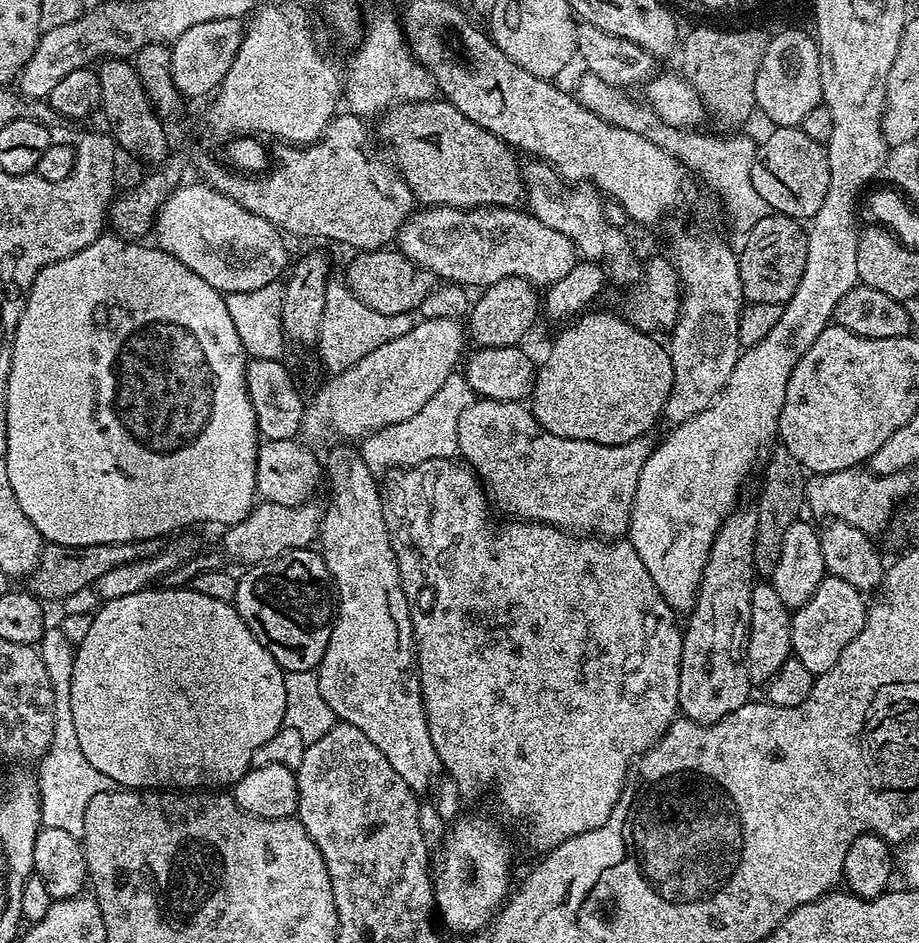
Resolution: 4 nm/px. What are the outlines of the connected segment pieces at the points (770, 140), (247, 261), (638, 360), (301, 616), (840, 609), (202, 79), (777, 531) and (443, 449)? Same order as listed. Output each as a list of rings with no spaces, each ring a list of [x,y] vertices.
[[[799,126],[794,128],[771,129],[772,133],[757,143],[752,159],[752,181],[754,190],[772,207],[773,212],[780,212],[801,222],[811,221],[830,190],[830,162],[827,147],[814,138],[809,138]]]
[[[184,182],[170,192],[156,216],[155,236],[161,252],[178,258],[182,266],[194,270],[202,282],[210,282],[221,294],[270,286],[285,275],[290,264],[279,228],[258,214],[250,214],[250,210],[242,210],[238,202],[230,202],[226,194],[218,194],[203,182]]]
[[[587,311],[578,316],[572,323],[569,323],[556,338],[551,346],[543,364],[537,367],[536,381],[533,384],[533,393],[530,397],[530,407],[532,410],[533,421],[548,432],[549,437],[570,438],[574,441],[590,441],[598,445],[622,445],[626,442],[634,441],[640,436],[645,436],[650,432],[650,428],[661,419],[666,402],[669,398],[673,386],[673,366],[670,358],[669,349],[664,347],[656,340],[653,335],[637,330],[631,323],[608,312]]]
[[[289,548],[278,558],[253,564],[245,572],[248,573],[244,577],[241,575],[236,581],[234,607],[242,622],[250,626],[254,638],[258,638],[258,642],[262,642],[266,650],[270,650],[285,673],[312,672],[319,668],[322,654],[326,654],[334,623],[334,585],[324,557],[312,548]]]
[[[825,575],[824,581],[801,608],[792,612],[792,656],[813,674],[828,672],[846,646],[864,628],[865,597],[850,582]]]
[[[218,18],[214,22],[198,22],[198,26],[190,26],[186,34],[182,34],[170,45],[174,86],[185,97],[196,96],[199,92],[215,93],[226,78],[226,70],[230,70],[230,62],[234,62],[234,54],[238,54],[238,46],[244,40],[246,24],[243,19]]]
[[[783,446],[773,447],[767,456],[763,461],[764,485],[760,488],[760,497],[754,501],[756,509],[754,566],[757,573],[764,578],[770,578],[774,574],[774,566],[778,566],[778,557],[782,555],[782,541],[786,530],[790,530],[794,521],[801,519],[806,508],[804,498],[806,473],[798,458],[794,458],[794,454],[790,454]]]
[[[449,374],[446,382],[442,382],[442,390],[414,414],[406,422],[398,422],[394,426],[386,426],[379,432],[373,432],[359,445],[360,456],[371,472],[383,474],[387,468],[403,470],[413,468],[427,460],[447,460],[459,453],[458,418],[462,418],[462,410],[470,406],[474,393],[470,382],[462,374]]]

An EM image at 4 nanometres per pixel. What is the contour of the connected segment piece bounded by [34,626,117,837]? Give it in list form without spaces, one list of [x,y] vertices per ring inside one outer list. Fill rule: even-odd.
[[[48,626],[42,634],[38,651],[54,692],[54,738],[50,738],[46,754],[38,761],[40,773],[35,773],[34,776],[36,791],[40,793],[40,822],[43,827],[83,837],[86,806],[90,806],[90,798],[109,792],[117,785],[114,778],[106,778],[102,770],[90,766],[90,761],[86,754],[82,754],[82,746],[78,742],[74,714],[70,711],[70,678],[74,678],[76,644],[66,638],[60,626]]]

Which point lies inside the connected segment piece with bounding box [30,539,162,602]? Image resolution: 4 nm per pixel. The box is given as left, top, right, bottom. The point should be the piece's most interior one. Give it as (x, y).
(63, 570)

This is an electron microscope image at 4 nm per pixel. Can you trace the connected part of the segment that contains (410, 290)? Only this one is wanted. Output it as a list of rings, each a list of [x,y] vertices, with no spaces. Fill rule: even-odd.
[[[381,250],[379,252],[357,251],[348,264],[346,283],[359,300],[370,310],[387,316],[406,316],[415,313],[420,303],[438,286],[438,277],[430,270],[410,262],[399,250]]]

